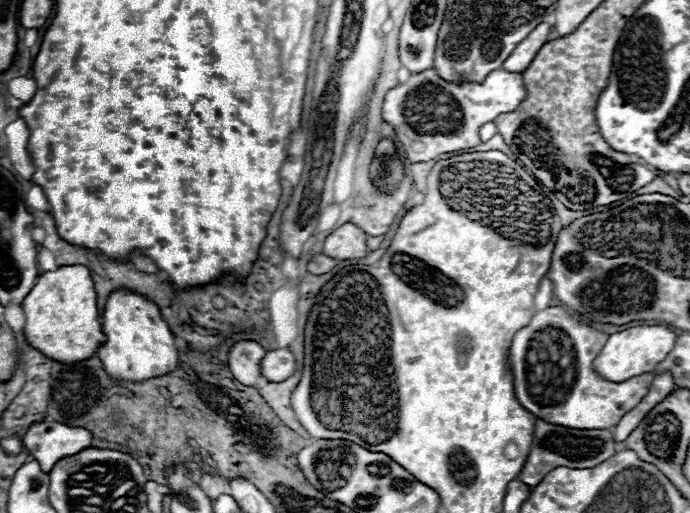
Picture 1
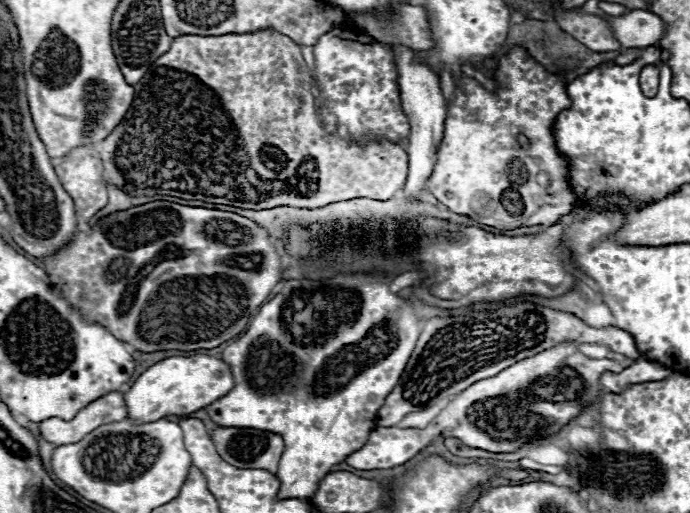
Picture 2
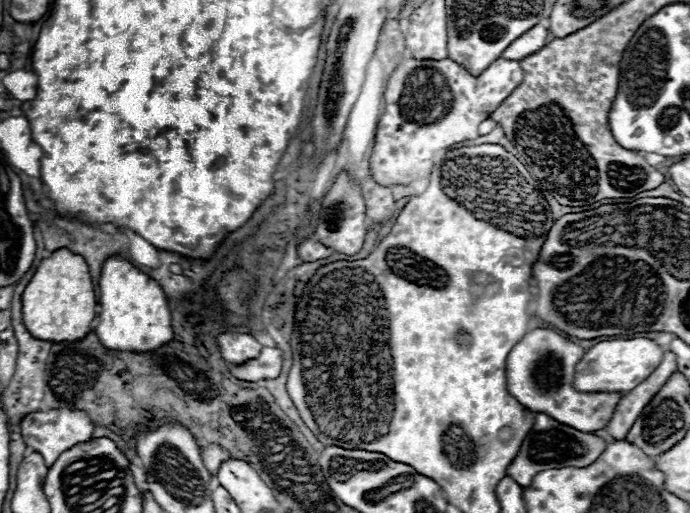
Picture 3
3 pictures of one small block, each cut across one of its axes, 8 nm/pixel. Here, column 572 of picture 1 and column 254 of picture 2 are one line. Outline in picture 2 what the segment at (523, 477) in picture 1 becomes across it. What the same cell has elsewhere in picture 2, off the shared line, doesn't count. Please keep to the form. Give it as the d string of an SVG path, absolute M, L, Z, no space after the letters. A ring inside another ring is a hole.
M216 428L212 432L218 454L236 468L262 468L272 474L284 452L282 436L254 428Z

